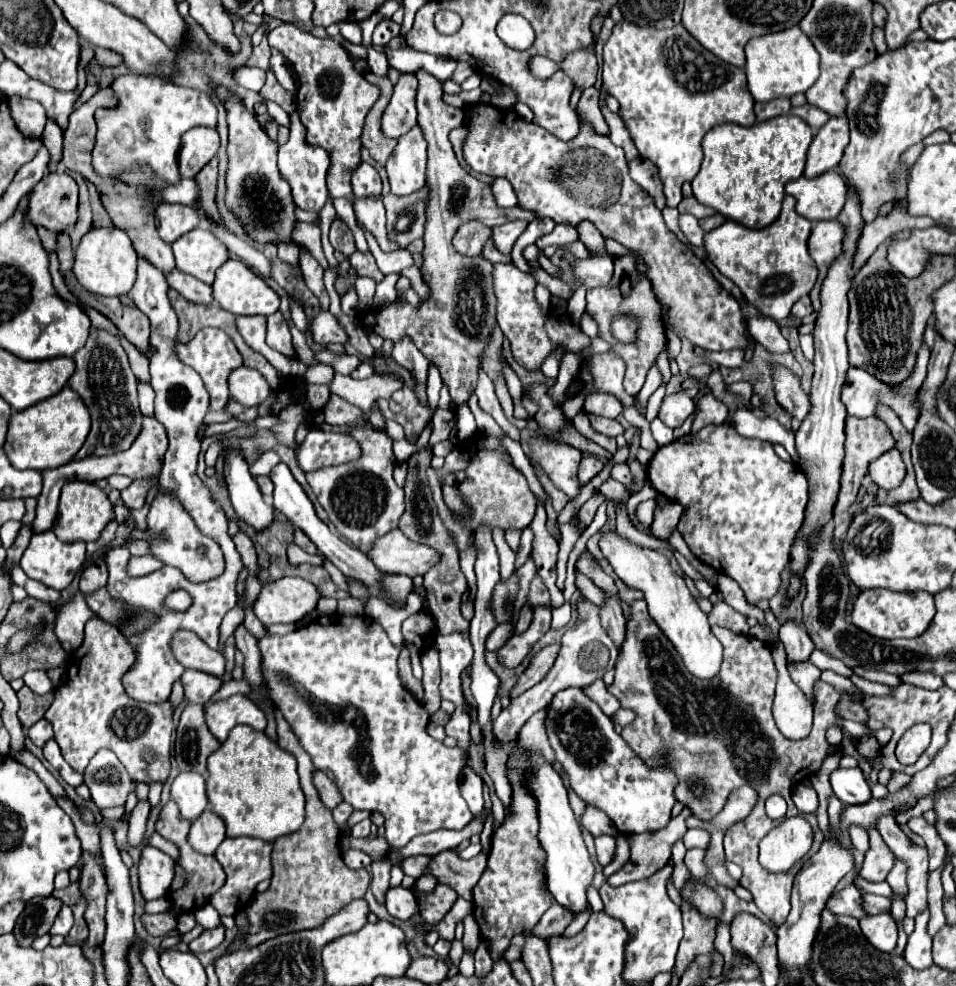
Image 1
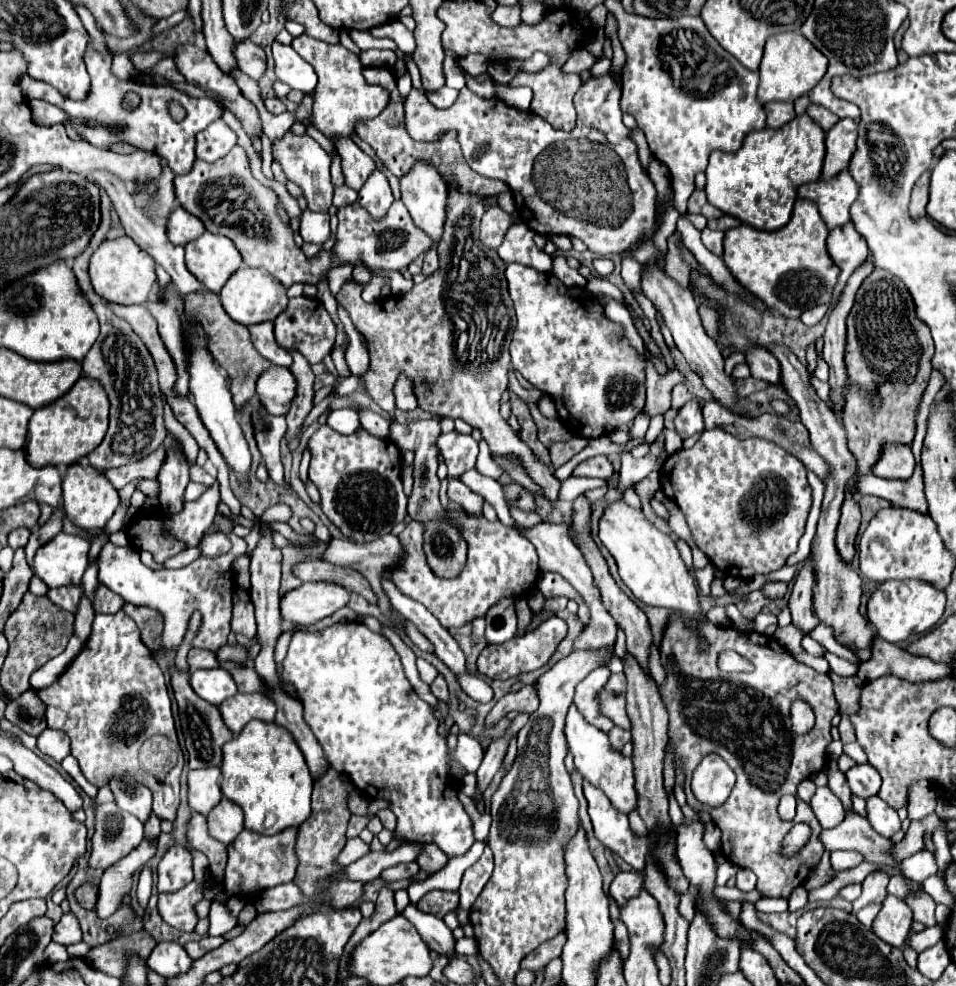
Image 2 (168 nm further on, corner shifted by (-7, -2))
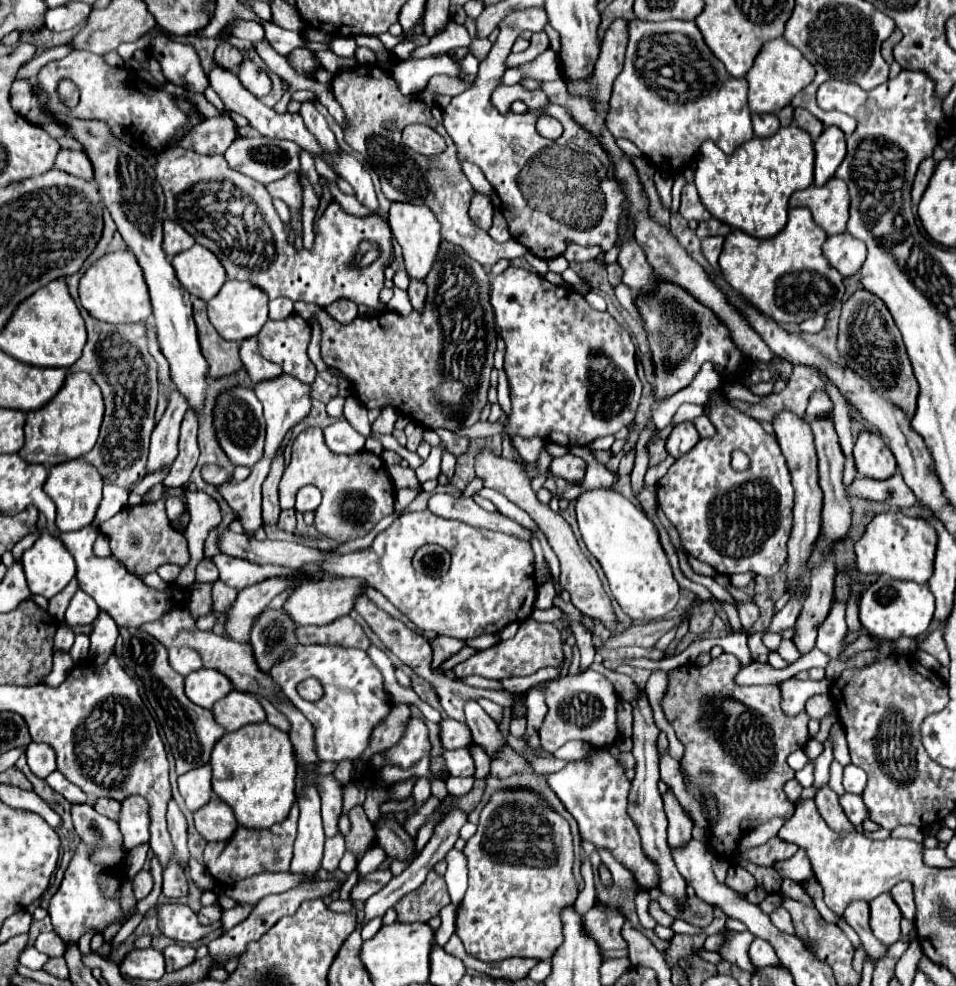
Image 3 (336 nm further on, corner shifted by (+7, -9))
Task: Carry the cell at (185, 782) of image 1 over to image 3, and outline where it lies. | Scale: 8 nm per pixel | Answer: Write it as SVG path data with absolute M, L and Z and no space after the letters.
M211 765L197 767L193 771L187 771L179 777L179 791L191 811L197 811L205 803L209 803L213 789L211 789Z

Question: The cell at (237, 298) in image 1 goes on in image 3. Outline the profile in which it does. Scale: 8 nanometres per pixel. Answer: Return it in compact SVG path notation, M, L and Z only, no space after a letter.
M227 281L221 291L207 303L209 309L209 321L217 329L217 333L223 339L229 341L243 341L249 337L255 337L261 327L267 321L267 295L259 289L253 287L251 283L245 281Z

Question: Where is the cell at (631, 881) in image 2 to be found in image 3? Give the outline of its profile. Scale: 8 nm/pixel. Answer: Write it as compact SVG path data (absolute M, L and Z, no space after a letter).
M595 907L583 915L583 931L593 937L599 949L625 949L627 943L621 937L621 925L625 923L625 915L619 911L603 911Z

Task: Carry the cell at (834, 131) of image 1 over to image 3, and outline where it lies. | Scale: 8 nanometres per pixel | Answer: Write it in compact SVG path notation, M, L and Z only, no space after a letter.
M825 127L815 141L815 185L825 185L845 157L845 135L839 127Z

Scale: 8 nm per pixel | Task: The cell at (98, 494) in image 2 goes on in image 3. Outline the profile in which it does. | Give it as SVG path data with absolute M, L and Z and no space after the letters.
M73 459L73 463L59 463L57 467L51 467L45 483L45 493L57 505L57 527L61 531L77 531L91 525L91 521L95 519L95 511L101 503L101 489L101 473L93 465L85 463L85 459Z

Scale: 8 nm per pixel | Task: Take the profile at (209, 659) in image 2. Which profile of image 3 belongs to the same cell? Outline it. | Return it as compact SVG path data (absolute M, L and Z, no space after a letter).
M171 647L169 649L169 663L181 675L189 675L191 671L197 671L203 667L201 655L197 655L197 651L193 651L189 647Z

